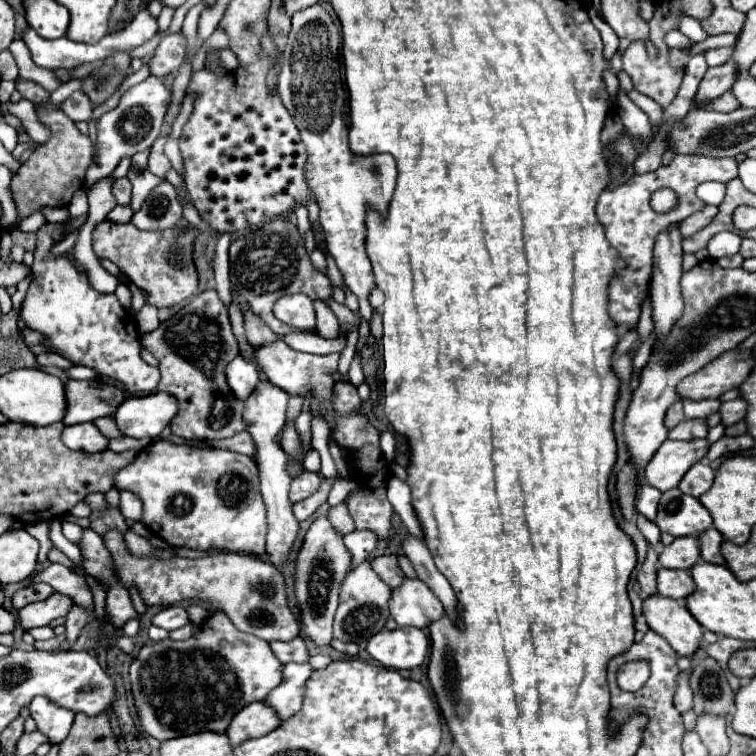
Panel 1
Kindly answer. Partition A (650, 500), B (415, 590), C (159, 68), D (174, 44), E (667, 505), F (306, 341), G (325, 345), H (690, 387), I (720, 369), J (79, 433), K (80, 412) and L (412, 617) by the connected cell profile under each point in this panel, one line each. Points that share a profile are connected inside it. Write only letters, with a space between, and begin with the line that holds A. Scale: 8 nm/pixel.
A
B L
C D
E
F G
H I
J
K

